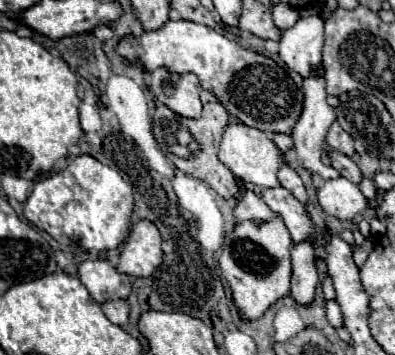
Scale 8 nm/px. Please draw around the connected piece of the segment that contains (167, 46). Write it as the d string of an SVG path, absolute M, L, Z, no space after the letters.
M189 20L167 22L161 30L143 32L141 38L127 36L117 46L119 54L129 62L141 62L145 70L153 72L159 66L167 66L171 72L193 72L201 86L217 96L225 110L247 126L263 132L291 134L295 120L299 120L299 88L293 78L269 56L263 56L251 48L241 46L235 40L215 32L213 28Z

